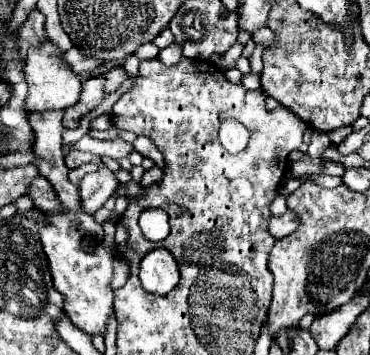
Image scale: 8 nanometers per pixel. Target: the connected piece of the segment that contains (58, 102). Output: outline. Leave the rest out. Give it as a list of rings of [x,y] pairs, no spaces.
[[[47,38],[47,42],[41,42],[39,46],[31,46],[27,50],[25,58],[25,80],[29,84],[29,96],[27,96],[27,110],[65,110],[73,106],[81,96],[81,80],[77,74],[67,66],[63,60],[63,52]]]

